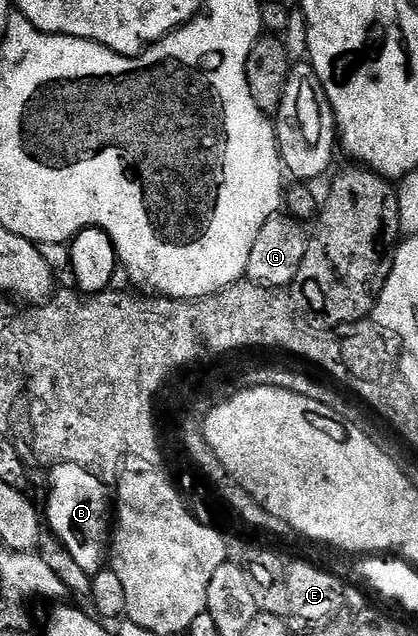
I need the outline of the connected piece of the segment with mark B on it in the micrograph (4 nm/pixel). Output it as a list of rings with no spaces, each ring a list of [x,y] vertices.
[[[64,463],[63,465],[55,464],[54,469],[50,473],[50,494],[46,497],[46,513],[44,509],[44,521],[48,526],[49,532],[55,533],[57,537],[64,543],[64,547],[72,555],[72,559],[76,559],[76,564],[81,567],[83,571],[88,574],[96,574],[101,571],[102,568],[107,564],[108,561],[108,529],[106,533],[106,489],[102,486],[102,481],[97,472],[91,472],[89,469],[84,467],[76,467],[76,463]]]

